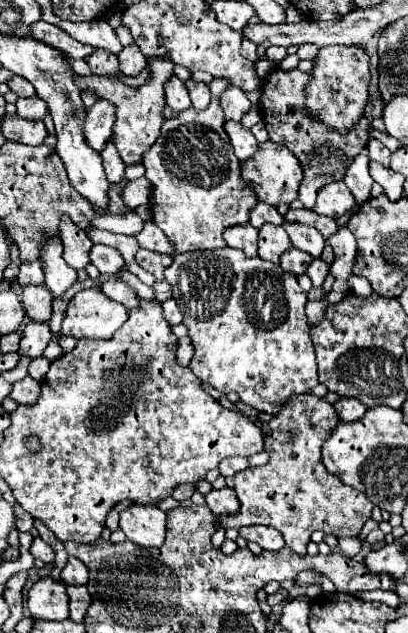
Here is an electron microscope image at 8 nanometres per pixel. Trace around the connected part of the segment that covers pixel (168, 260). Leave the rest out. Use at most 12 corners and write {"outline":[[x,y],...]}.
{"outline":[[138,250],[136,262],[164,280],[164,268],[172,264],[170,254]]}

